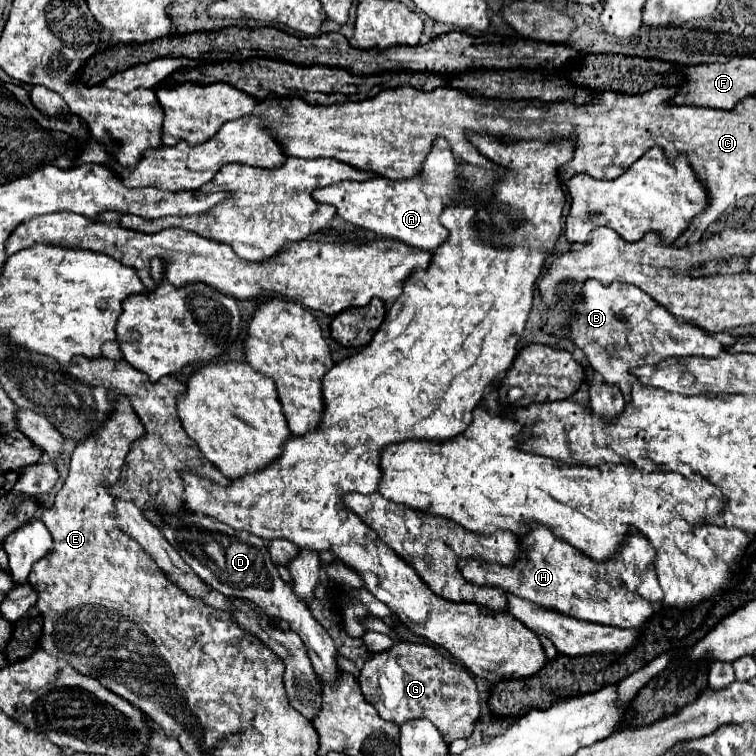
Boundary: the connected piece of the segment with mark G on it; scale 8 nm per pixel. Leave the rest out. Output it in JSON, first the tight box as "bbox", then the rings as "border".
{"bbox":[359,643,479,743],"border":[[[397,643],[389,651],[369,655],[365,661],[365,667],[361,669],[359,677],[361,691],[365,699],[379,711],[379,715],[385,721],[393,721],[397,725],[405,723],[405,719],[415,717],[427,717],[441,733],[441,737],[451,743],[455,739],[467,739],[473,733],[473,727],[479,719],[479,693],[475,687],[473,677],[459,665],[455,665],[451,659],[443,657],[435,647],[421,645],[421,643]]]}

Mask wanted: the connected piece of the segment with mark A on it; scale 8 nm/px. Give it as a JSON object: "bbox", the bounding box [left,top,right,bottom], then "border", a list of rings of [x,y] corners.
{"bbox":[313,137,463,251],"border":[[[437,137],[417,177],[411,177],[409,181],[393,181],[385,177],[367,181],[341,181],[337,185],[315,189],[313,199],[333,205],[339,217],[357,227],[369,229],[389,239],[405,241],[407,245],[417,249],[433,251],[447,239],[447,231],[439,223],[441,211],[449,205],[449,201],[453,203],[457,197],[463,197],[461,193],[457,193],[457,167],[459,163],[453,159],[449,143]]]}

